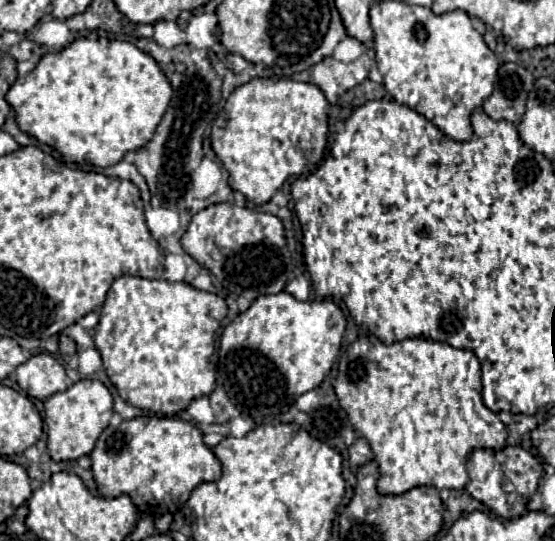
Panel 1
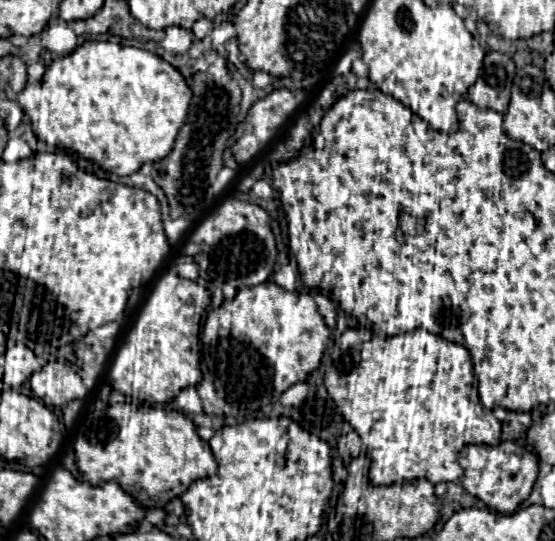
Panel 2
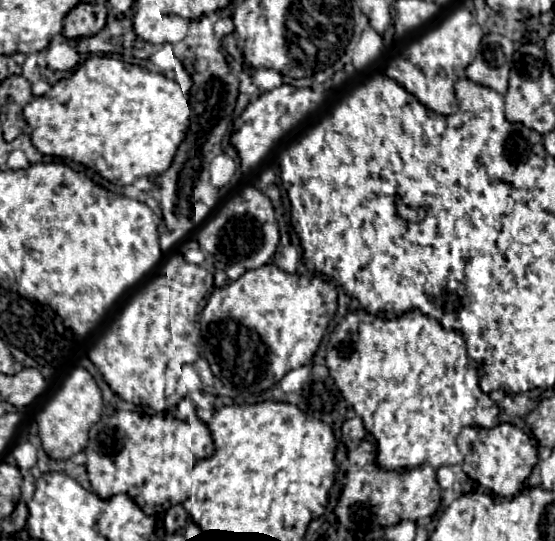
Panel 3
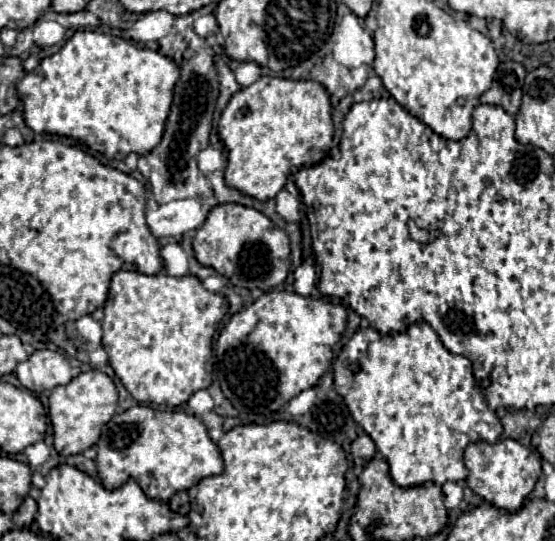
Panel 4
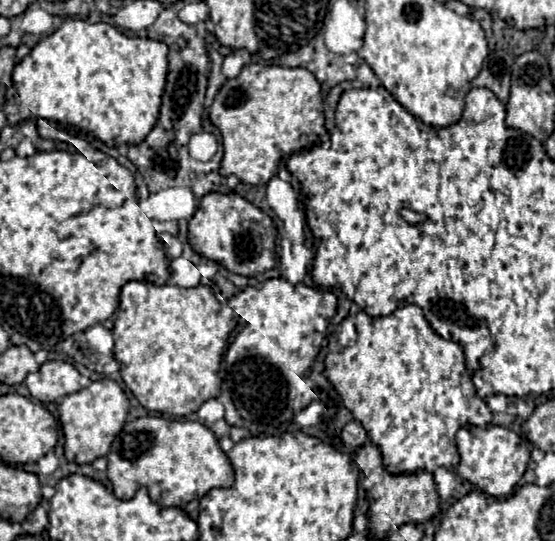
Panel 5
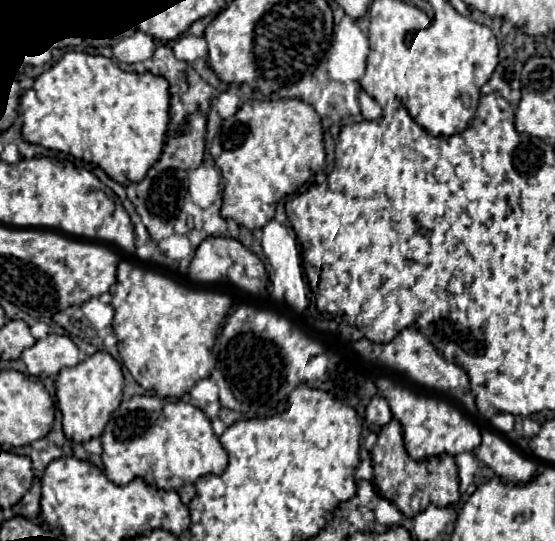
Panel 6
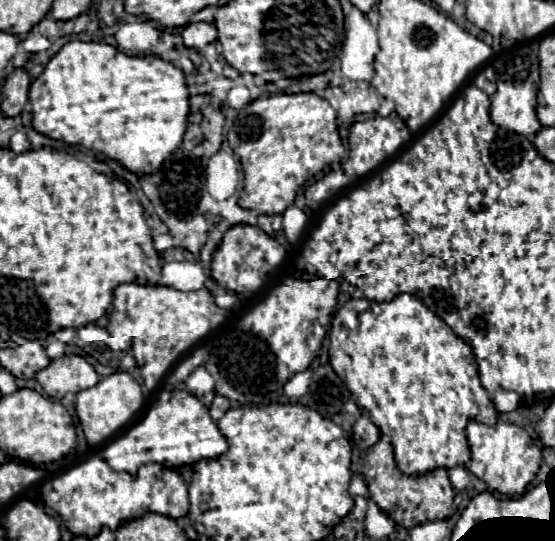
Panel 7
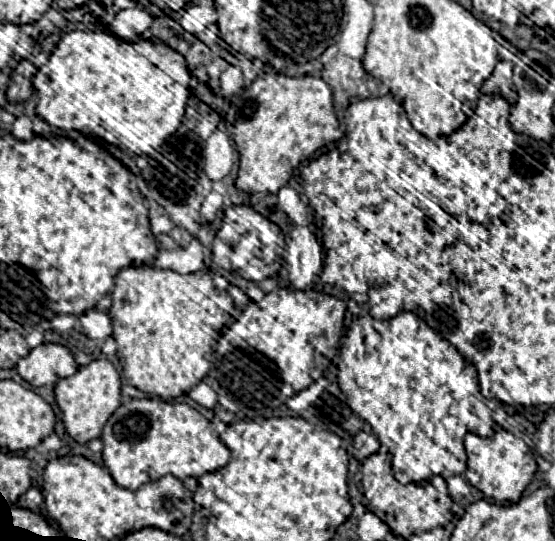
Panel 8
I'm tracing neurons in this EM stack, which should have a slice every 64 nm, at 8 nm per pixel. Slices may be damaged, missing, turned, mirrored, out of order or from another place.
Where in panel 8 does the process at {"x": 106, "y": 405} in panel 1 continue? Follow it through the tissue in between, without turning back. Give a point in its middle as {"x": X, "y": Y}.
{"x": 87, "y": 400}

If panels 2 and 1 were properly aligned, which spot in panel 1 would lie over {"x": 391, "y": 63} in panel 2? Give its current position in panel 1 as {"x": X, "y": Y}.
{"x": 406, "y": 72}

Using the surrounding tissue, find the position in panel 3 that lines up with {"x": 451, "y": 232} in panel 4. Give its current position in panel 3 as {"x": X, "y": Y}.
{"x": 441, "y": 210}

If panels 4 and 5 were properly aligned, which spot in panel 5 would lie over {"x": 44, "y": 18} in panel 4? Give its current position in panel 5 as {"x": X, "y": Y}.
{"x": 34, "y": 6}

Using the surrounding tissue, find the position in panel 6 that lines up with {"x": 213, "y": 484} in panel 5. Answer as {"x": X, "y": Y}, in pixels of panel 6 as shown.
{"x": 204, "y": 471}

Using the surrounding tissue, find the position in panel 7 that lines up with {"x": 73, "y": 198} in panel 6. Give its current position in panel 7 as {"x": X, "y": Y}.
{"x": 84, "y": 189}

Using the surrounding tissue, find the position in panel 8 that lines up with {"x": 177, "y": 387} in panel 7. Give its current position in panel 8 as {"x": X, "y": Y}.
{"x": 179, "y": 402}

